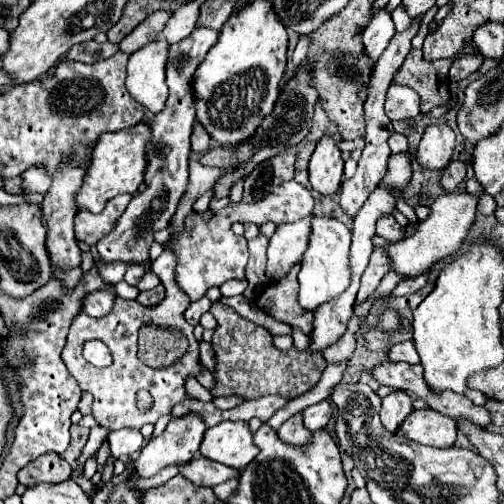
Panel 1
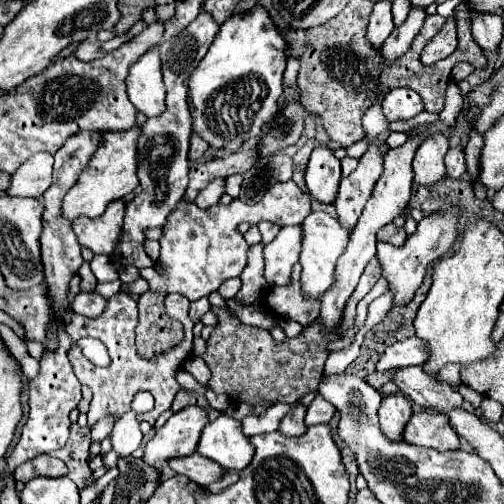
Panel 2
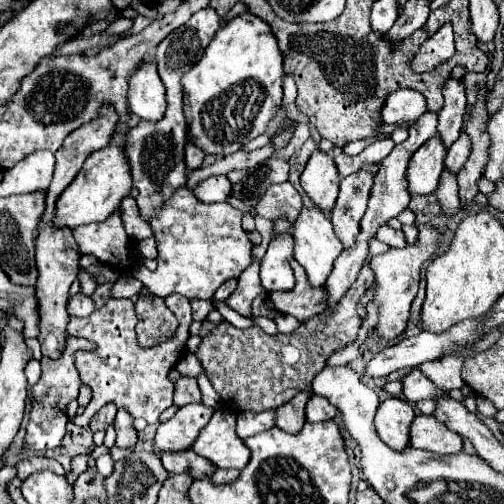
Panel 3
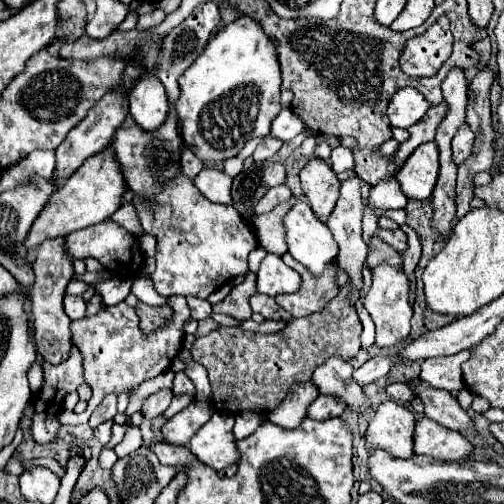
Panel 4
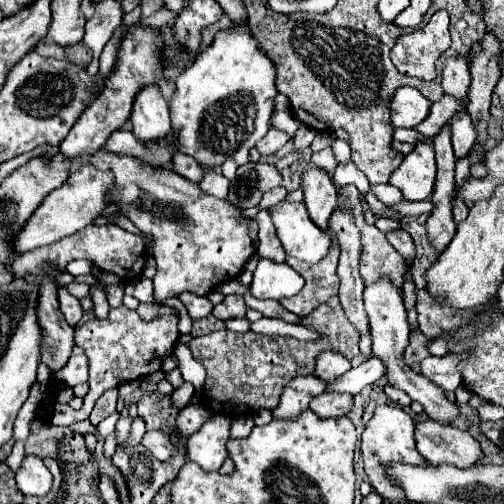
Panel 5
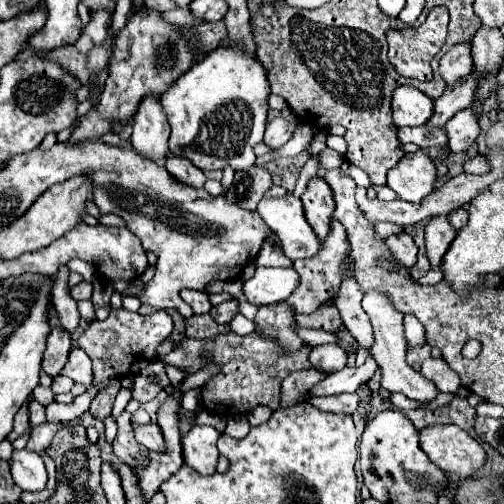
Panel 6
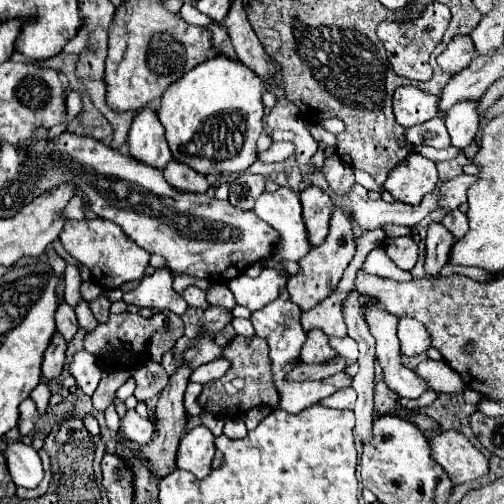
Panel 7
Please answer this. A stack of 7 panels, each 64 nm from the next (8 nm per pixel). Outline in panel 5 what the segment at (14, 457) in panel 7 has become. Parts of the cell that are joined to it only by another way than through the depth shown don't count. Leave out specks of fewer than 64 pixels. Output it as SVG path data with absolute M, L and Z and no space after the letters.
M26 456L16 472L16 484L24 496L48 496L52 490L52 474L36 456Z

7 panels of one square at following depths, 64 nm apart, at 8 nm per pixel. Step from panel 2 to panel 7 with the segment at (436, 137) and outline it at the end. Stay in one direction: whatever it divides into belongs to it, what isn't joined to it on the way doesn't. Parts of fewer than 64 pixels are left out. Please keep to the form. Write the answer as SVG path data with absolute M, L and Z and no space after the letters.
M414 152L412 156L408 156L408 160L400 162L388 174L384 188L392 192L392 196L398 202L420 204L424 194L436 188L436 182L438 182L436 164Z

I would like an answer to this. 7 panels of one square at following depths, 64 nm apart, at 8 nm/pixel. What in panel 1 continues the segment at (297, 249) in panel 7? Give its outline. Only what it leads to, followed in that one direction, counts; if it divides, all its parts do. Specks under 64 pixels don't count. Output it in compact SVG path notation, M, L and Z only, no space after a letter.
M314 216L310 244L302 256L302 270L298 274L298 282L300 282L298 302L302 308L314 312L316 308L320 308L320 304L346 292L352 272L348 266L348 252L350 252L350 230L338 220Z

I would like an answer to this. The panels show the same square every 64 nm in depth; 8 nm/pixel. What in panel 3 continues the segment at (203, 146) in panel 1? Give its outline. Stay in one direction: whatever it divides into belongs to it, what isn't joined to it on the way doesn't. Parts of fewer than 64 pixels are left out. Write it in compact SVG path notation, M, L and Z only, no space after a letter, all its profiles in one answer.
M188 140L188 144L186 144L186 166L188 166L188 170L200 168L204 156L206 156L204 150L200 146L196 146L194 140Z

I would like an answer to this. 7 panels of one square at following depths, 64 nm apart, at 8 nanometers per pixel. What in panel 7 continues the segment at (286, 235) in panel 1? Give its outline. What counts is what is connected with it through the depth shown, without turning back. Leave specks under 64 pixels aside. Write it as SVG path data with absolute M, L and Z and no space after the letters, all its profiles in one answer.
M262 268L258 278L248 278L240 274L238 278L228 282L228 288L234 292L238 304L254 312L276 300L276 296L280 296L280 292L286 288L288 278L288 274L276 268Z

